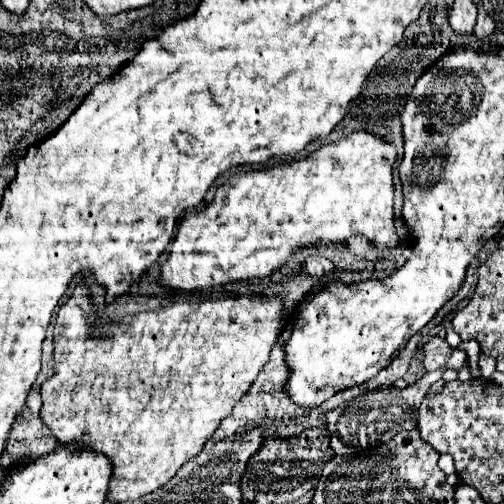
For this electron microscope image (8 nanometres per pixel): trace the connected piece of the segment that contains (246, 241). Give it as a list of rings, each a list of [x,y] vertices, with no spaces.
[[[358,130],[348,134],[346,138],[320,146],[316,152],[312,152],[310,156],[302,158],[302,160],[288,160],[282,164],[274,164],[272,168],[266,170],[254,170],[254,172],[240,172],[230,176],[230,180],[226,184],[222,184],[216,194],[214,200],[208,204],[208,208],[200,210],[200,212],[188,212],[182,216],[180,224],[178,224],[178,232],[176,238],[172,242],[172,252],[168,256],[168,260],[162,264],[162,286],[170,286],[170,288],[182,288],[182,290],[202,290],[208,286],[216,286],[216,284],[226,284],[226,282],[234,282],[234,280],[254,280],[254,278],[266,278],[270,276],[272,270],[280,270],[286,266],[288,256],[294,250],[300,250],[304,242],[310,240],[346,240],[354,234],[364,234],[370,240],[374,240],[374,244],[378,248],[384,248],[390,238],[392,238],[392,164],[396,162],[396,146],[382,140],[376,134],[370,134],[366,130]]]

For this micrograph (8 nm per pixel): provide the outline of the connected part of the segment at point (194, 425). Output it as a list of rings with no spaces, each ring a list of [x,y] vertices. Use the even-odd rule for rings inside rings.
[[[80,282],[74,290],[68,302],[60,308],[56,326],[54,326],[54,362],[56,362],[56,374],[42,384],[42,422],[56,434],[60,442],[72,442],[72,440],[82,440],[88,448],[106,454],[112,464],[114,464],[114,474],[110,482],[110,500],[112,502],[122,502],[122,500],[136,500],[144,494],[150,494],[164,486],[176,470],[190,458],[194,458],[200,450],[202,444],[214,434],[214,428],[218,428],[220,420],[228,416],[234,408],[234,404],[248,392],[250,384],[256,380],[258,372],[264,368],[264,364],[270,358],[270,350],[274,348],[278,334],[284,326],[284,300],[280,298],[268,298],[266,296],[238,296],[238,298],[220,298],[220,300],[206,300],[206,302],[180,302],[180,304],[168,304],[166,308],[154,308],[148,312],[134,314],[134,324],[128,324],[126,330],[110,330],[106,334],[96,334],[92,322],[88,316],[92,316],[92,296],[90,290],[84,282]]]

